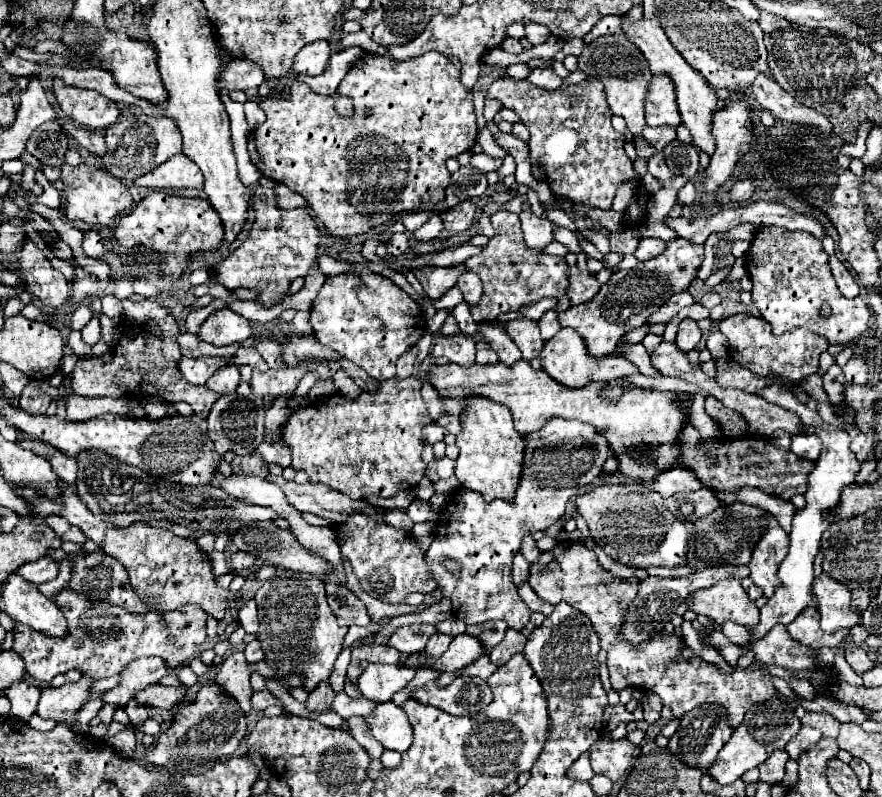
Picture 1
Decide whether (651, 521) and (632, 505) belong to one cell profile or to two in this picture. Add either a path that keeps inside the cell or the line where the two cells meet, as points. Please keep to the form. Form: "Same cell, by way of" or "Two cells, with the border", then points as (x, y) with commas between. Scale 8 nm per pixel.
Same cell, by way of (641, 513)

